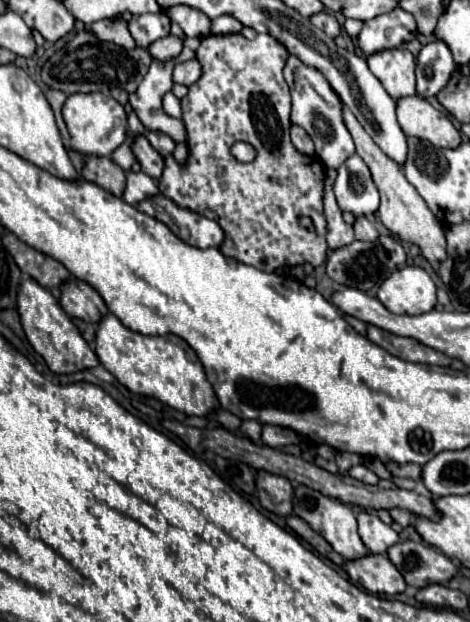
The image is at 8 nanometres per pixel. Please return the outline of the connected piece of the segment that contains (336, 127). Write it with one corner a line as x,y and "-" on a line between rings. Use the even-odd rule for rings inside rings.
290,54
286,60
284,76
288,80
292,94
292,118
290,118
292,124
302,126
308,132
308,136
316,144
316,156
324,162
324,166
338,168
348,156
354,154
352,136
342,120
342,100
338,98
338,94
334,92
334,88
330,86
330,82
324,78
322,72
310,68
294,54

